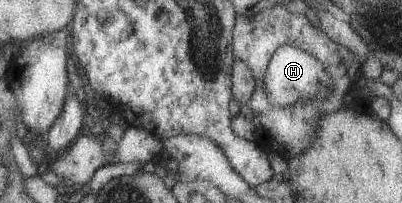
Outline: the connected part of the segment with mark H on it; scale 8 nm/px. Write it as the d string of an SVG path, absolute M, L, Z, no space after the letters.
M284 44L277 47L270 58L264 76L264 87L270 105L284 107L304 98L306 100L324 98L331 90L332 81L323 65L319 64L315 57L307 54L301 48Z

